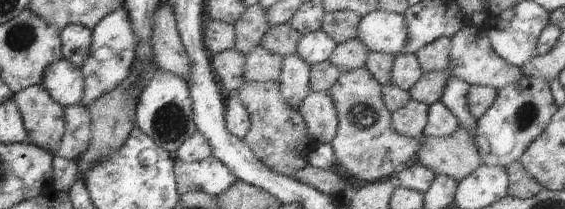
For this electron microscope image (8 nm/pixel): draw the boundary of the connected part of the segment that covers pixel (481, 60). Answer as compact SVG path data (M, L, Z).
M466 23L452 38L449 51L449 72L452 77L462 80L469 86L494 88L497 92L507 85L515 84L523 76L520 67L510 65L492 49L485 27Z

